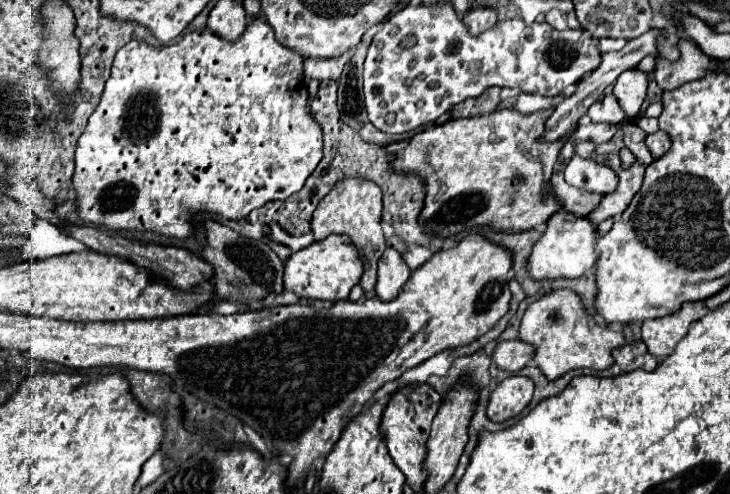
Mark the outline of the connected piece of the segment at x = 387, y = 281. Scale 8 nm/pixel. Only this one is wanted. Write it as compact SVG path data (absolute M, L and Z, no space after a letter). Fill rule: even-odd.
M387 248L379 260L379 274L377 274L377 288L375 288L375 294L381 298L381 300L393 300L399 296L399 292L403 290L405 282L409 280L409 266L405 264L403 256L393 250L393 248Z

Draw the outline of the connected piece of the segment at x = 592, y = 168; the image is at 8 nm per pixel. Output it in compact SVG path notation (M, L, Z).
M573 156L567 164L565 180L575 188L597 194L609 194L613 192L613 188L617 188L617 174L611 168L605 168L605 164L579 156Z

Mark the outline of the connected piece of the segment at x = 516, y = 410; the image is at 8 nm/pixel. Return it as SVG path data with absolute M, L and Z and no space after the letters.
M509 376L497 384L497 388L491 392L487 416L495 422L513 418L523 412L523 408L531 402L533 396L533 380L527 376Z

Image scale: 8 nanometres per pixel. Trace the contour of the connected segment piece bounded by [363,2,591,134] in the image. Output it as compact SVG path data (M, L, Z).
M409 4L383 24L383 28L375 34L369 46L363 70L363 95L369 120L375 124L375 128L387 134L409 132L437 120L441 114L449 112L453 104L479 96L489 86L519 88L521 92L529 94L557 96L561 88L575 84L585 72L591 72L591 68L575 68L577 42L569 34L571 32L567 30L555 30L547 22L533 22L531 34L525 34L523 20L513 18L497 22L491 30L475 38L469 34L463 20L453 12L451 4Z

